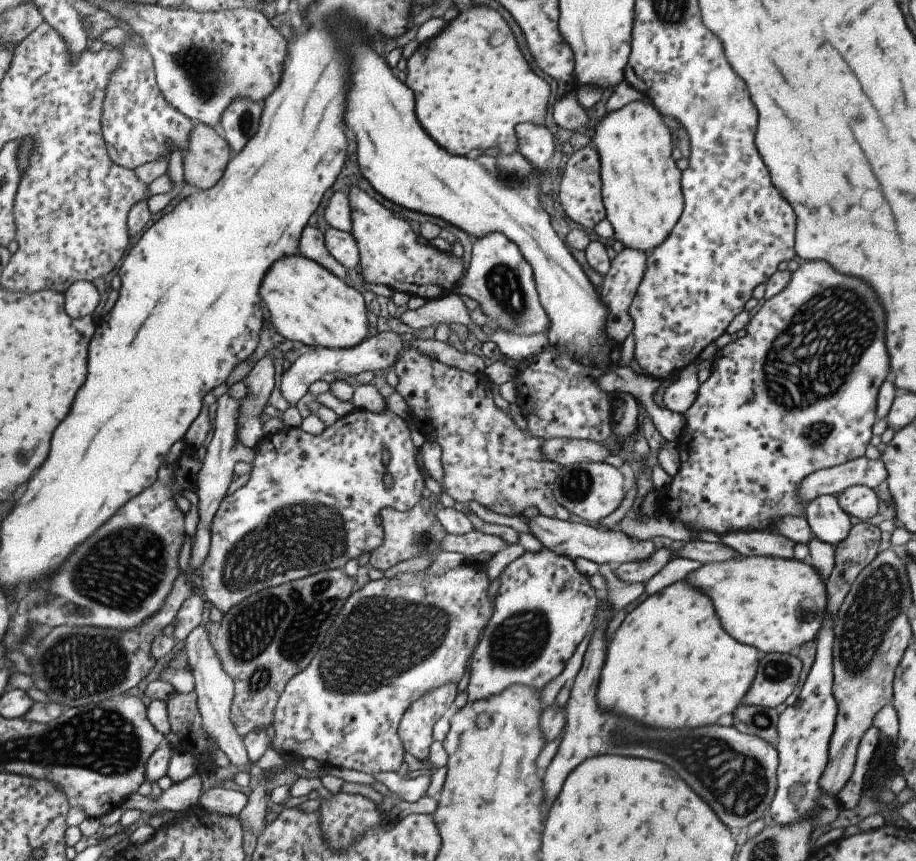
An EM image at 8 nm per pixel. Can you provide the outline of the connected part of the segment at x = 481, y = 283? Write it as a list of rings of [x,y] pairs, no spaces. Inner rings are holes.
[[[491,233],[472,240],[471,257],[462,277],[452,286],[455,294],[465,294],[477,302],[485,316],[486,332],[505,330],[515,336],[529,336],[548,331],[550,324],[538,301],[532,268],[514,242],[502,234]]]

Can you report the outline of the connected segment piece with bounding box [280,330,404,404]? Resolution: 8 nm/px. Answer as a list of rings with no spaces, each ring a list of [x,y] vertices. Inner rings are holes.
[[[381,331],[374,336],[364,338],[357,345],[344,349],[323,349],[317,348],[315,352],[300,355],[290,367],[282,372],[280,376],[280,393],[285,402],[295,404],[307,392],[307,387],[311,382],[320,380],[323,374],[359,374],[367,370],[385,370],[396,361],[396,358],[404,351],[401,339],[395,332]]]

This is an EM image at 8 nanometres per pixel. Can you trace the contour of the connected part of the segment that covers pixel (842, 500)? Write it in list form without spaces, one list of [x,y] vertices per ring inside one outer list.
[[[865,485],[847,487],[835,496],[839,508],[855,521],[866,521],[877,512],[877,497]]]

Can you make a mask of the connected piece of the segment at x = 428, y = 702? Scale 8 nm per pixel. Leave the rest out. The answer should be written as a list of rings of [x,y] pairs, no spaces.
[[[456,684],[435,687],[418,696],[405,709],[397,723],[399,740],[405,752],[418,761],[424,762],[431,744],[431,727],[441,716],[448,716],[453,709],[453,699],[457,696]]]

